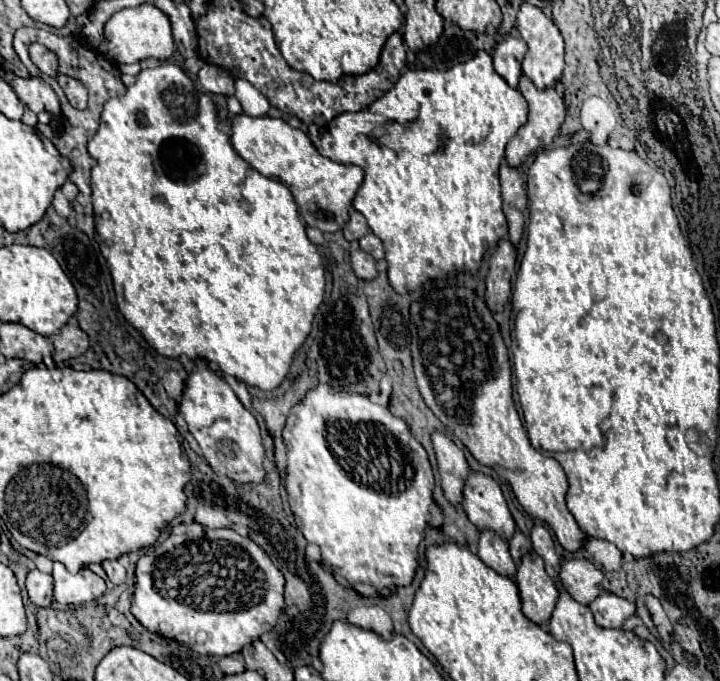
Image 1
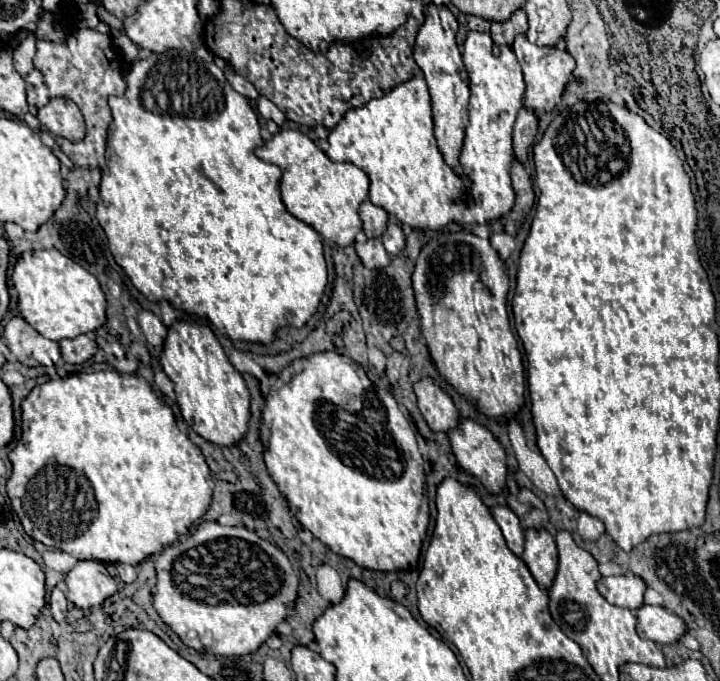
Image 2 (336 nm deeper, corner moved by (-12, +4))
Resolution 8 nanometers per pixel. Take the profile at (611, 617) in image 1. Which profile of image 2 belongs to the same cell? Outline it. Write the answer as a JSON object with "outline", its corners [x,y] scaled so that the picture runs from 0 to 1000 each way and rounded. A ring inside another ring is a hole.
{"outline":[[[892,888],[883,897],[886,932],[917,947],[939,944],[953,930],[953,915],[922,891]]]}

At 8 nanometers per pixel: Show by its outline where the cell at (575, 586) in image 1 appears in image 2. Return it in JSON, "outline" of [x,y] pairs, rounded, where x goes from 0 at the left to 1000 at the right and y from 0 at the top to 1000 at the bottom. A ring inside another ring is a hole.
{"outline":[[[886,844],[836,847],[831,853],[831,868],[839,874],[844,885],[883,897],[894,885],[897,856]]]}

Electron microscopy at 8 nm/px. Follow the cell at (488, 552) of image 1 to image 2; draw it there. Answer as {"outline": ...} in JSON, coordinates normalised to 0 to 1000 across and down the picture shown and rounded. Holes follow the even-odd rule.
{"outline":[[[689,742],[683,747],[683,756],[689,762],[689,768],[694,771],[697,783],[700,783],[700,791],[703,791],[703,800],[706,806],[714,812],[714,815],[725,815],[728,809],[728,780],[722,774],[722,765],[719,759],[703,744],[703,742]]]}

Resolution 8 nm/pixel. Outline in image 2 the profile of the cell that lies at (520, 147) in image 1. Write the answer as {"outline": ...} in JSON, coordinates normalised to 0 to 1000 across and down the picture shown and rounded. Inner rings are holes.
{"outline":[[[719,51],[711,63],[711,72],[725,95],[725,107],[728,107],[728,122],[731,122],[731,142],[728,142],[728,154],[733,154],[733,160],[756,160],[756,163],[767,163],[781,142],[781,134],[789,122],[789,116],[794,113],[797,104],[797,84],[789,75],[781,75],[775,69],[747,69],[739,66],[731,51]]]}

